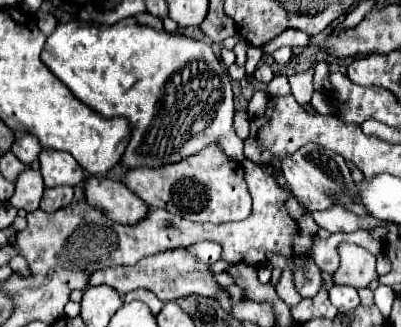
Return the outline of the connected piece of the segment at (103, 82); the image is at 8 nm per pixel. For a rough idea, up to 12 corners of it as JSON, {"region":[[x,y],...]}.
{"region":[[136,19],[60,23],[44,65],[102,117],[120,167],[216,143],[244,161],[226,67]]}

